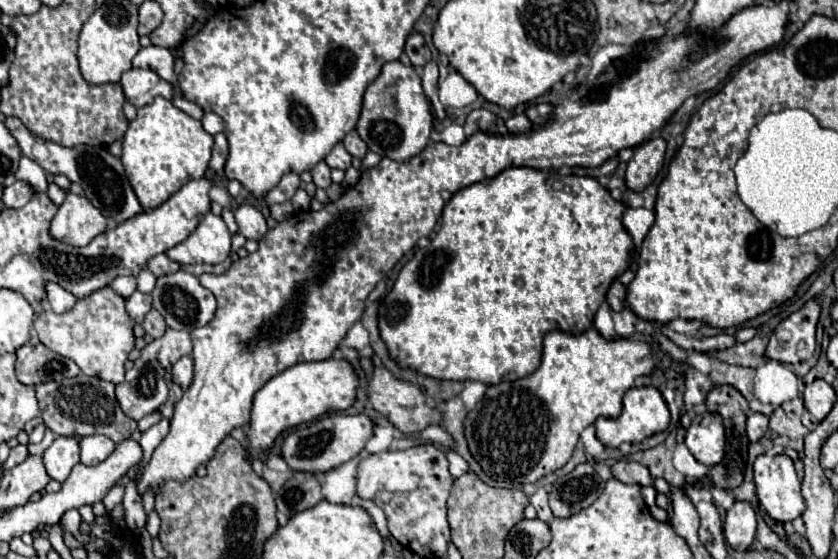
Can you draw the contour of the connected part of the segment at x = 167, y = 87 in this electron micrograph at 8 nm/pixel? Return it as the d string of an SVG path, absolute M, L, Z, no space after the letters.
M131 68L121 76L121 86L125 100L131 102L135 108L151 104L157 96L163 96L167 100L173 98L173 86L159 78L153 70Z

